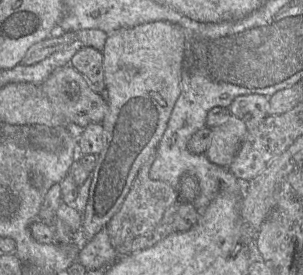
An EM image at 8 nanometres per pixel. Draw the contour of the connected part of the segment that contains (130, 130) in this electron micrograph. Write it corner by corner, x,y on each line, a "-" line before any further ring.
155,21
141,24
131,28
121,28
109,33
108,35
104,50
102,52
105,85
106,90
109,94
109,100
107,102
108,112
104,120
100,123
105,131
105,144
100,154
97,155
96,165
93,170
93,181
91,183
89,190
89,198
87,201
85,211
83,213
82,231
84,238
87,241
91,241
95,237
95,235
101,231
103,227
107,226
107,223
110,221
110,219
118,212
127,194
129,193
140,168
148,160
149,156
153,152
156,152
157,146
167,128
172,110
181,93
181,73
182,61
184,56
184,42
185,34
182,27
167,21

